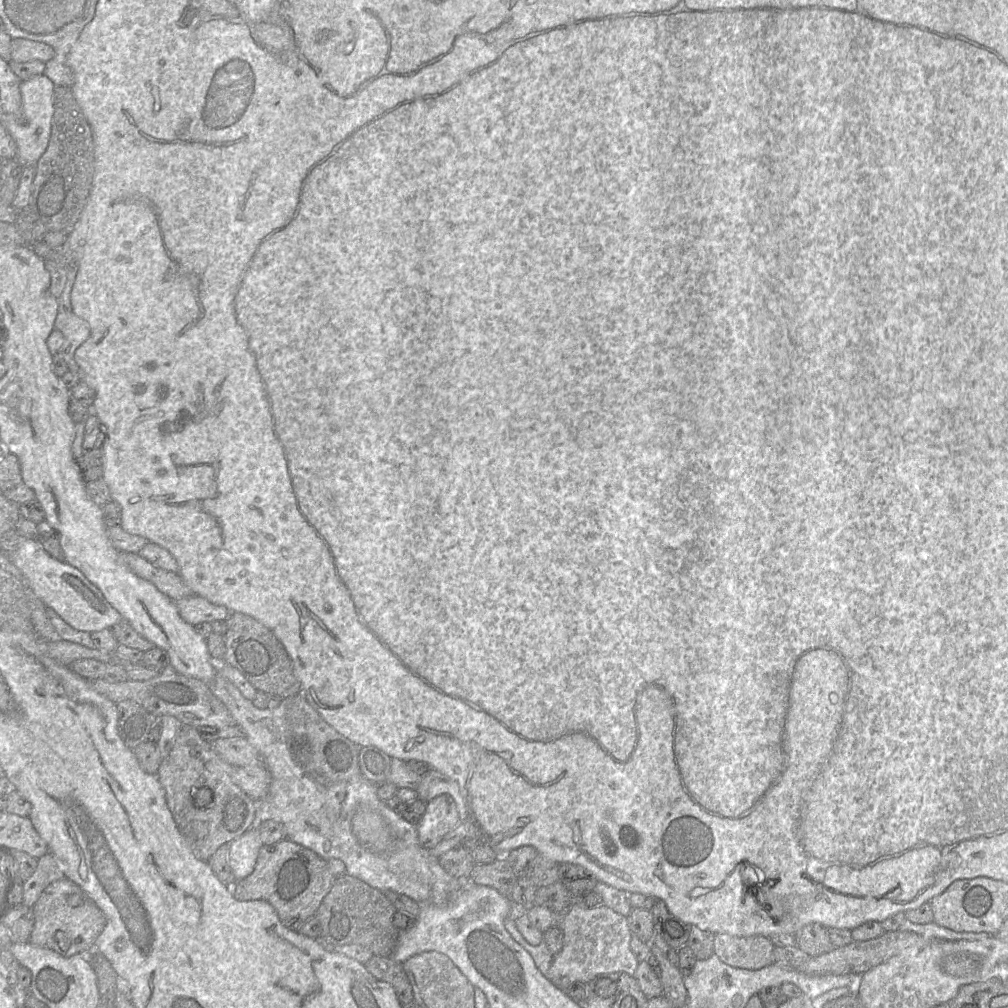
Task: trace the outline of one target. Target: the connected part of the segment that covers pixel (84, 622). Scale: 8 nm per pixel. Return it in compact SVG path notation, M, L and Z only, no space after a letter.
M24 540L9 554L13 564L22 572L27 586L46 607L52 608L72 628L97 632L111 629L122 620L120 613L111 606L101 591L77 568L65 561L52 558L37 540Z

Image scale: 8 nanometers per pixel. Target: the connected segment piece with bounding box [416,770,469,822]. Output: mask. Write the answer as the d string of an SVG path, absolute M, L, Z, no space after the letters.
M428 770L416 789L418 799L429 802L433 798L448 794L454 799L461 821L469 820L469 812L458 783L437 770Z

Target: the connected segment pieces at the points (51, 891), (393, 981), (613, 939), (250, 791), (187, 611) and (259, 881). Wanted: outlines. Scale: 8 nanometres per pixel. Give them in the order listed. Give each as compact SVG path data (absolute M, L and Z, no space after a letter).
M63 877L47 886L34 904L34 926L29 942L51 949L63 957L95 952L95 941L106 925L106 917L79 885Z
M373 955L363 965L377 980L387 982L394 988L401 1006L414 1002L412 986L402 963L394 961L391 957Z
M571 905L561 916L560 927L563 947L554 956L547 973L547 979L560 989L567 991L576 983L589 983L601 974L625 972L634 976L639 962L630 947L633 933L626 916L607 906L589 908Z
M264 765L233 766L232 779L247 796L259 801L268 793L271 774Z
M196 595L183 597L174 602L181 618L192 626L202 622L226 620L232 613L226 607L213 604Z
M284 838L260 848L252 873L234 883L232 894L239 901L267 901L276 910L281 923L286 928L297 931L306 920L315 915L335 879L325 859Z

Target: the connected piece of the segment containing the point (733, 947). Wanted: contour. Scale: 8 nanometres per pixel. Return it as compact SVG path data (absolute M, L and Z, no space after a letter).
M716 934L714 954L734 968L760 970L774 963L771 940L765 936L735 937Z

